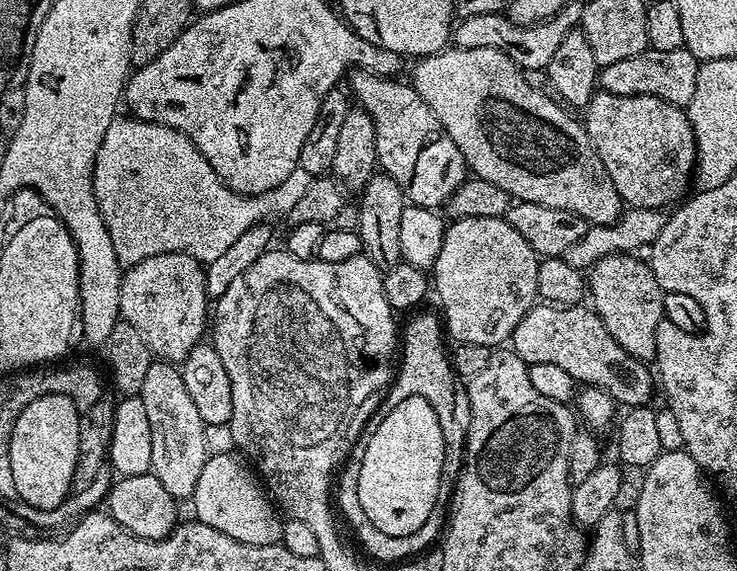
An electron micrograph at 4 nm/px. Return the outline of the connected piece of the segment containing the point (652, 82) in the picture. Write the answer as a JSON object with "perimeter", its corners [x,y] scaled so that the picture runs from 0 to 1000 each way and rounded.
{"perimeter":[[[881,82],[871,95],[860,95],[860,102],[844,102],[839,109],[818,114],[811,126],[811,154],[828,165],[898,172],[932,191],[936,172],[942,172],[942,151],[947,151],[950,114],[951,107],[936,95],[934,84],[887,88]]]}

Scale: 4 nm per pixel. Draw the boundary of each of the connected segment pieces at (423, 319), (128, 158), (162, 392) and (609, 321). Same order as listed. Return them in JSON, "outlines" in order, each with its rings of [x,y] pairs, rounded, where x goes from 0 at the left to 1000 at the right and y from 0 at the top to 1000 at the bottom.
{"outlines":[[[[571,545],[569,550],[564,550],[564,552],[571,550],[571,553],[562,555],[560,560],[556,562],[555,567],[550,571],[550,574],[547,569],[545,595],[547,595],[547,601],[548,601],[548,595],[551,601],[554,601],[554,604],[551,604],[550,609],[548,609],[548,604],[545,609],[545,623],[548,616],[548,639],[545,639],[544,644],[541,639],[540,650],[536,653],[535,664],[524,688],[524,697],[535,697],[535,704],[524,704],[524,708],[526,715],[533,715],[535,711],[540,711],[540,704],[545,704],[547,701],[550,701],[556,694],[567,694],[567,695],[578,697],[583,708],[589,709],[589,713],[592,713],[593,723],[602,725],[602,720],[605,720],[608,715],[608,658],[611,660],[611,616],[607,608],[602,611],[602,595],[605,597],[605,581],[604,581],[604,576],[600,573],[598,555],[593,552],[593,548],[590,553],[590,550],[586,546],[575,546],[575,548],[574,546],[575,545]]],[[[168,200],[149,214],[149,228],[144,228],[144,242],[138,242],[125,324],[163,464],[178,466],[227,441],[251,441],[281,466],[316,431],[334,403],[368,387],[368,378],[389,380],[391,371],[399,368],[400,357],[408,350],[410,340],[415,340],[423,313],[423,306],[403,291],[393,298],[393,312],[372,326],[372,333],[351,336],[347,343],[330,343],[308,329],[296,305],[290,305],[285,284],[274,277],[256,238],[248,238],[242,228],[223,217],[187,210]]],[[[233,634],[206,636],[204,648],[198,648],[198,669],[193,669],[189,695],[193,711],[198,711],[198,732],[204,732],[206,755],[204,825],[214,837],[214,844],[220,844],[220,851],[225,851],[225,858],[231,858],[239,877],[254,877],[265,869],[285,797],[274,725],[269,725],[269,716],[252,685],[252,669],[247,669],[243,643]]],[[[833,441],[817,450],[796,478],[795,511],[801,525],[803,518],[802,538],[817,557],[817,564],[822,571],[822,578],[833,592],[833,599],[839,599],[839,606],[844,606],[847,613],[860,620],[860,627],[885,634],[890,629],[893,564],[901,559],[902,511],[893,501],[893,487],[887,487],[883,461],[874,457],[872,462],[866,448],[863,445]]]]}

